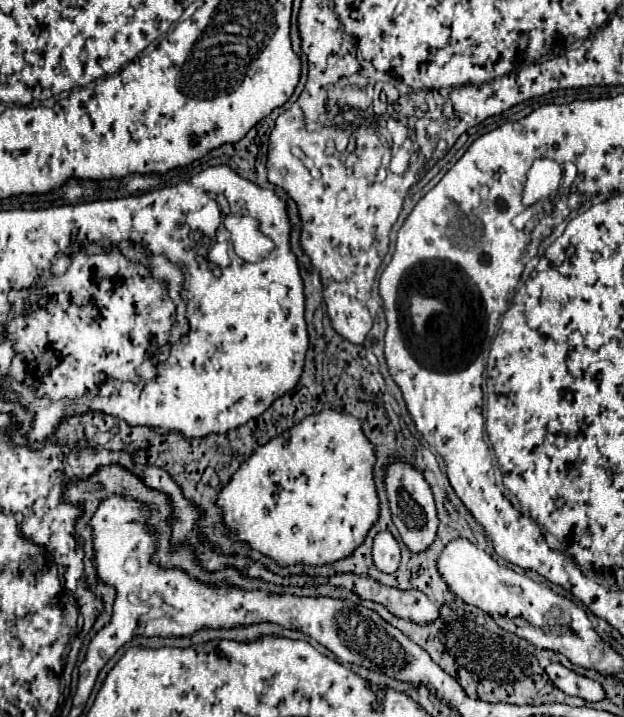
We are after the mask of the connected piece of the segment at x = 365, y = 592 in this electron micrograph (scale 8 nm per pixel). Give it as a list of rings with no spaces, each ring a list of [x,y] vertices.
[[[354,575],[354,591],[362,599],[382,603],[390,613],[420,625],[432,623],[438,617],[438,607],[422,591],[392,589],[380,585],[378,581],[372,581],[372,577],[356,577],[356,575]]]

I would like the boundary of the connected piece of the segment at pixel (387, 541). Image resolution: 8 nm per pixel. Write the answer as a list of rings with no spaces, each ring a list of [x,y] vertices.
[[[380,531],[374,537],[372,545],[374,565],[384,573],[394,573],[400,565],[400,547],[390,531]]]

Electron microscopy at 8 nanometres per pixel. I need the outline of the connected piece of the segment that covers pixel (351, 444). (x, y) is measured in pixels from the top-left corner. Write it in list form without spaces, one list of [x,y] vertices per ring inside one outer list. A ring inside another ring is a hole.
[[[332,409],[310,415],[258,447],[252,457],[240,465],[218,495],[218,505],[224,509],[224,523],[234,531],[238,541],[248,541],[252,549],[276,559],[280,565],[294,565],[298,561],[324,565],[344,559],[362,543],[368,529],[378,519],[378,497],[372,477],[374,461],[374,447],[356,417]]]

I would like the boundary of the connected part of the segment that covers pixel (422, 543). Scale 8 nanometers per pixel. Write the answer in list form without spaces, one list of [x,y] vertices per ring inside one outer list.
[[[396,459],[394,463],[388,463],[384,467],[384,487],[386,487],[386,493],[388,493],[392,521],[398,527],[400,537],[408,545],[408,549],[414,551],[414,553],[420,553],[426,547],[430,547],[434,537],[436,537],[438,517],[436,517],[434,497],[432,497],[432,491],[428,487],[428,483],[424,481],[424,475],[416,467],[412,467],[410,463],[406,463],[402,459]]]

